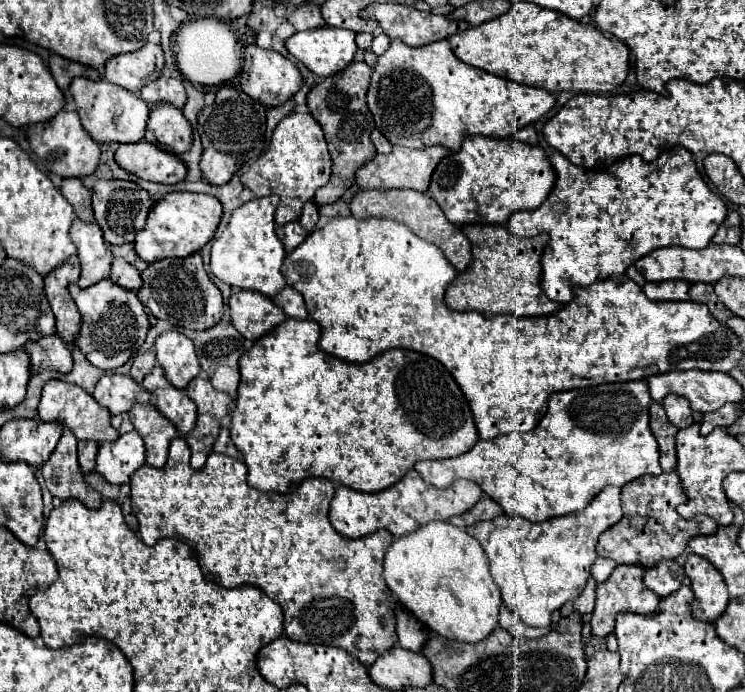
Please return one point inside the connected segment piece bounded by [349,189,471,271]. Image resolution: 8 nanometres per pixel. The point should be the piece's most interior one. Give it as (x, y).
(418, 211)

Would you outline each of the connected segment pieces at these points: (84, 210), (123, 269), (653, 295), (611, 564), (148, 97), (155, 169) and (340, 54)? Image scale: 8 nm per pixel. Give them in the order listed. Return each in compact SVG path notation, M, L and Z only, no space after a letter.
M73 177L73 179L63 179L61 193L63 193L65 199L73 205L73 209L75 209L75 213L77 213L79 219L83 219L83 221L91 221L91 219L93 219L91 191L83 185L81 179L77 179L77 177Z
M117 257L111 265L111 281L117 283L119 287L137 291L141 287L141 273L123 257Z
M677 279L677 281L665 281L665 283L645 283L643 287L645 295L653 301L687 301L689 295L689 283Z
M597 557L595 559L595 563L593 563L593 567L591 567L591 577L597 581L597 583L603 583L609 575L611 575L611 571L615 569L615 561L613 559L603 559L603 557Z
M159 75L157 79L153 79L153 83L147 83L139 95L147 101L147 103L157 103L157 101L167 101L173 103L177 109L181 109L185 105L185 87L183 81L173 79L169 75Z
M147 141L121 143L115 151L115 161L129 173L155 183L179 183L187 177L187 165L177 155Z
M321 27L295 33L285 41L287 51L319 77L343 71L355 57L355 33L349 29Z

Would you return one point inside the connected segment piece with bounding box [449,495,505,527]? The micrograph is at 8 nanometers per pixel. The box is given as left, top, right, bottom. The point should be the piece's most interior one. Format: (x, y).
(486, 508)

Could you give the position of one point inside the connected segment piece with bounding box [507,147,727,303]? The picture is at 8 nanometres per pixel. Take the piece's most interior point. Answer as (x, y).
(600, 221)

